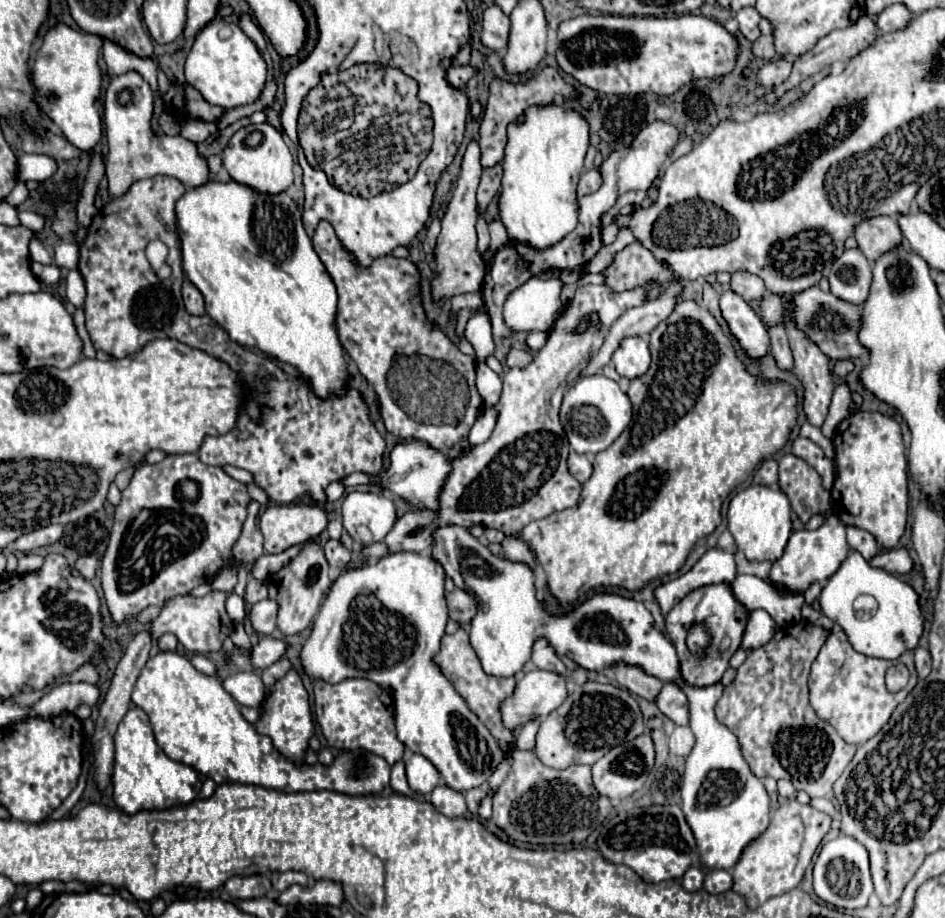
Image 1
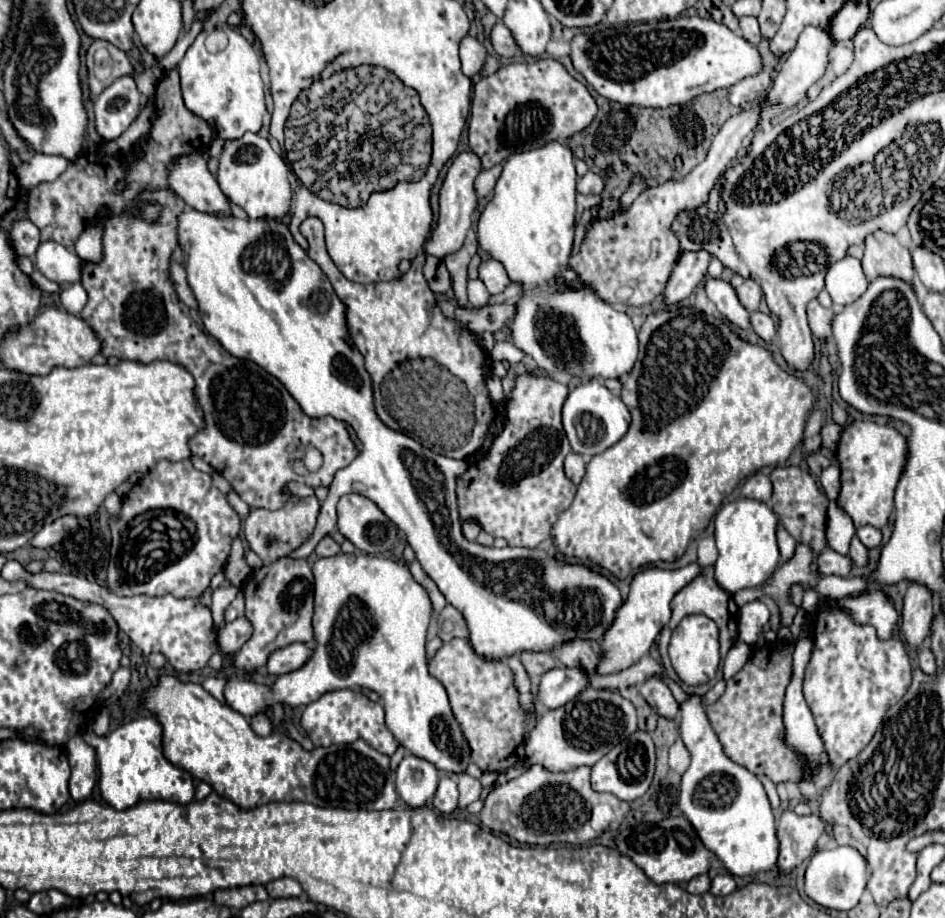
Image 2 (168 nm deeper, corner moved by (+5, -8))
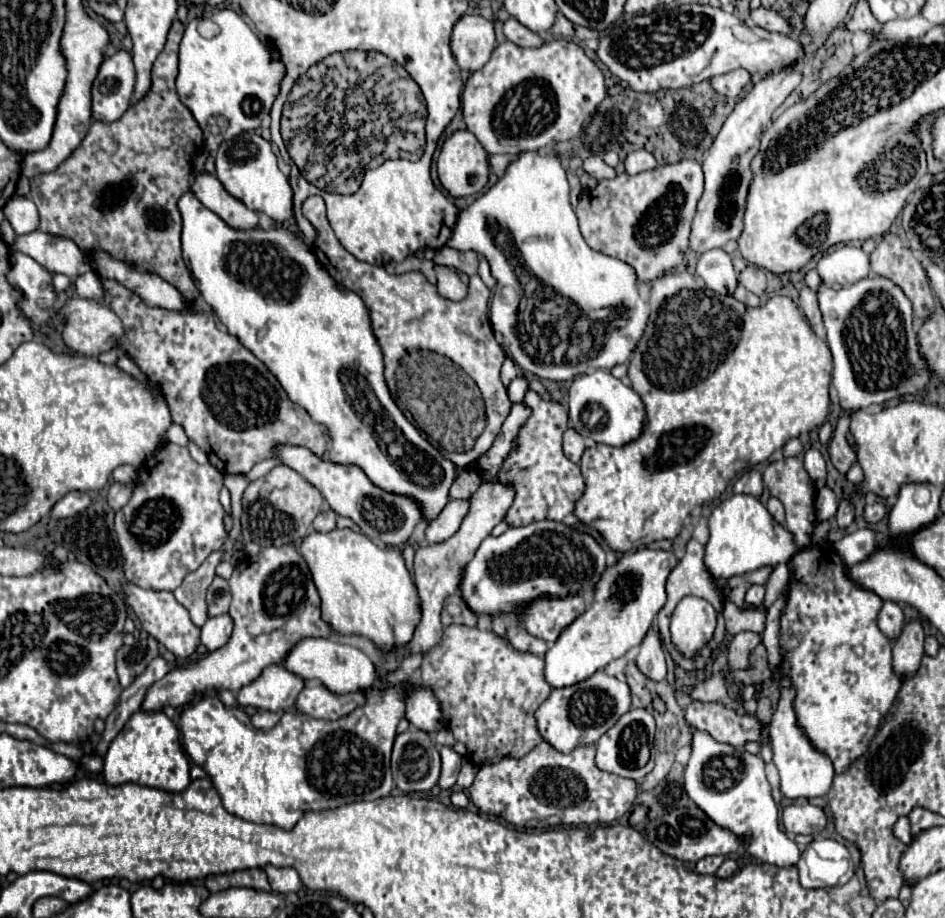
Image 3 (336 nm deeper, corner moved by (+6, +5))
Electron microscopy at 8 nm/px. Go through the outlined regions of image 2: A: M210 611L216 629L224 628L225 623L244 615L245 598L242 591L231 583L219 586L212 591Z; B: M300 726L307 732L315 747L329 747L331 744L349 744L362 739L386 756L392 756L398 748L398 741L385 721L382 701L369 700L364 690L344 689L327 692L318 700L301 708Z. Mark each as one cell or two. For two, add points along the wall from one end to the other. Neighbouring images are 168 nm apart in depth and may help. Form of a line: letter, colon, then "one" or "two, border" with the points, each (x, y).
A: two, border (240, 590), (223, 612), (226, 622)
B: one

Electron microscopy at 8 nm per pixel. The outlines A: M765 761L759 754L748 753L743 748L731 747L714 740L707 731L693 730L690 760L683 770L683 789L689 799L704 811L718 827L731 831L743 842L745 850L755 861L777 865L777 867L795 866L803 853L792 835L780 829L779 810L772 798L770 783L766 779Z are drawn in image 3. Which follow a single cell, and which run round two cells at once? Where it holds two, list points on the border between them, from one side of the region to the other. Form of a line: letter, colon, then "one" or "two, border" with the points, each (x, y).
A: one

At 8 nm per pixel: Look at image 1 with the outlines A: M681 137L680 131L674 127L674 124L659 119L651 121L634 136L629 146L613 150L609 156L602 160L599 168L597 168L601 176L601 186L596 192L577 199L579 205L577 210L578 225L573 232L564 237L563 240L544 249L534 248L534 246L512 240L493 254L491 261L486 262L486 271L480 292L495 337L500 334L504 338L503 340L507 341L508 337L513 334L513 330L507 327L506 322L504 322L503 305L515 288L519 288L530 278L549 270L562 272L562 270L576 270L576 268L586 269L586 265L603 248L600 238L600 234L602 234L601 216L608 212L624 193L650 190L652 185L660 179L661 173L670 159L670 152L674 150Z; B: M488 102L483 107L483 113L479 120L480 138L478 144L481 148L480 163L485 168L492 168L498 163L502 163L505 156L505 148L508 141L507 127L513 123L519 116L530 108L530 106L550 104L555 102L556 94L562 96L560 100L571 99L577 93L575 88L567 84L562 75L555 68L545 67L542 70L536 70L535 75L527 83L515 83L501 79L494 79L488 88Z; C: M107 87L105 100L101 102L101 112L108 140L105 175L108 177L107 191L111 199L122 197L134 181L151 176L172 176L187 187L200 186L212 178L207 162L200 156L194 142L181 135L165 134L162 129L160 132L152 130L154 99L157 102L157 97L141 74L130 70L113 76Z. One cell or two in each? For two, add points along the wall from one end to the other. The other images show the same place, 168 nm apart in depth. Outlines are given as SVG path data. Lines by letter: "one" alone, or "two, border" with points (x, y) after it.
A: one
B: one
C: one

